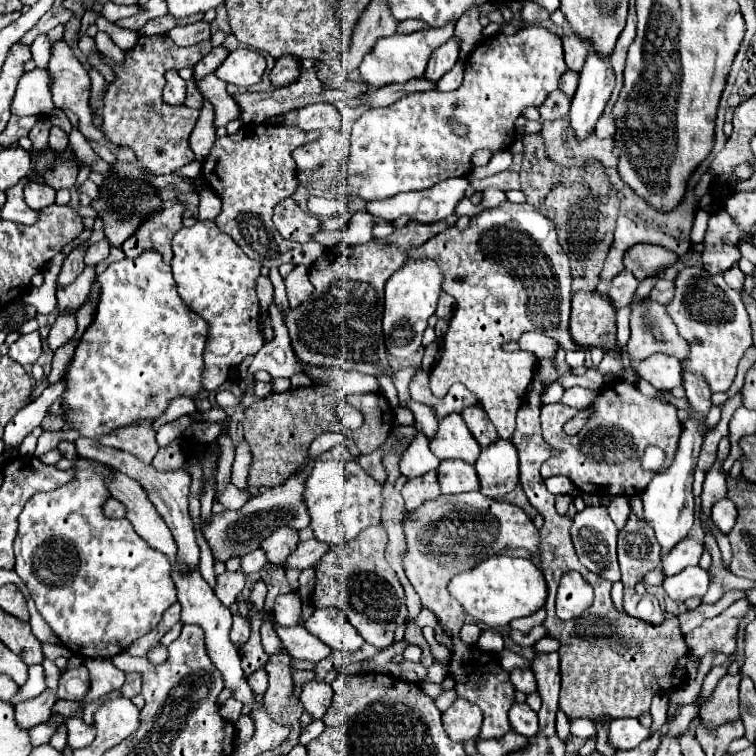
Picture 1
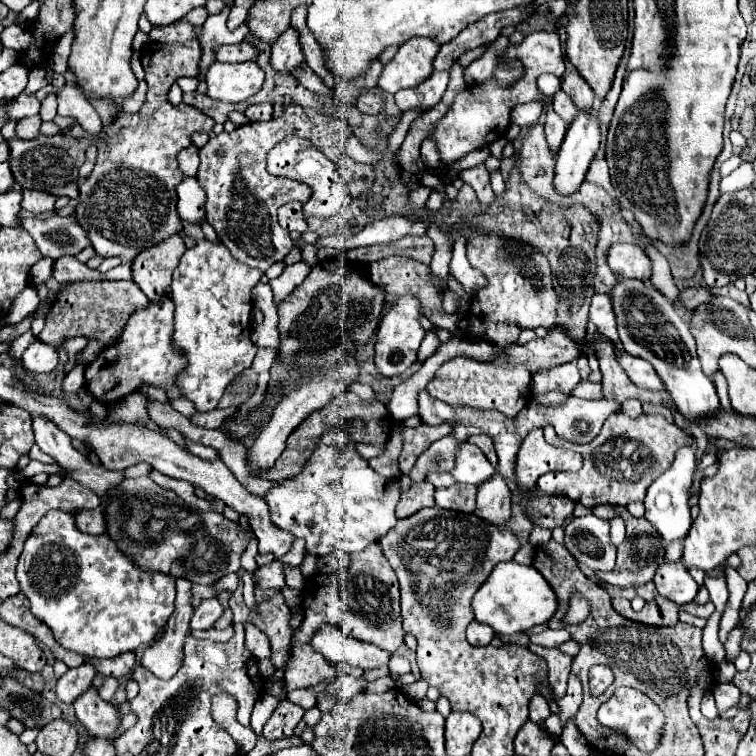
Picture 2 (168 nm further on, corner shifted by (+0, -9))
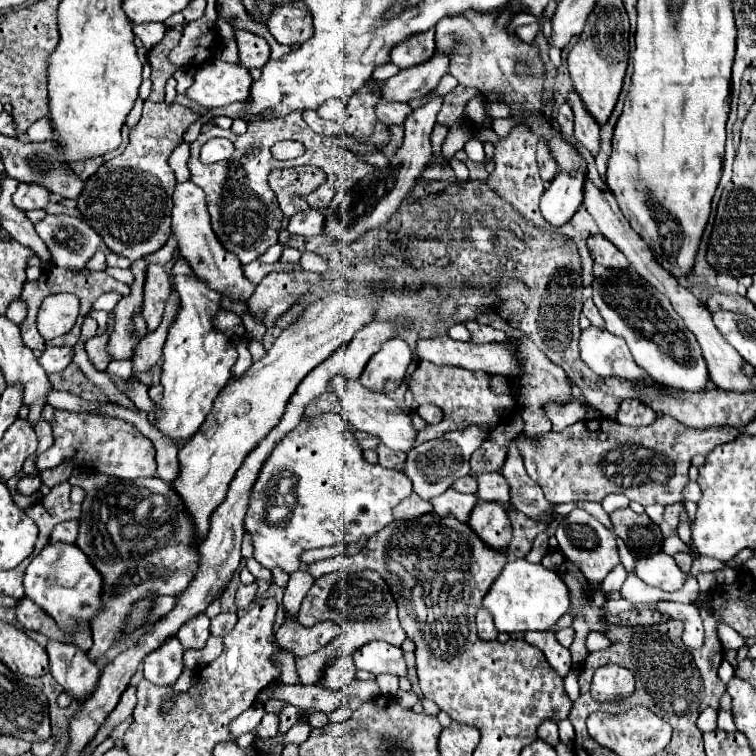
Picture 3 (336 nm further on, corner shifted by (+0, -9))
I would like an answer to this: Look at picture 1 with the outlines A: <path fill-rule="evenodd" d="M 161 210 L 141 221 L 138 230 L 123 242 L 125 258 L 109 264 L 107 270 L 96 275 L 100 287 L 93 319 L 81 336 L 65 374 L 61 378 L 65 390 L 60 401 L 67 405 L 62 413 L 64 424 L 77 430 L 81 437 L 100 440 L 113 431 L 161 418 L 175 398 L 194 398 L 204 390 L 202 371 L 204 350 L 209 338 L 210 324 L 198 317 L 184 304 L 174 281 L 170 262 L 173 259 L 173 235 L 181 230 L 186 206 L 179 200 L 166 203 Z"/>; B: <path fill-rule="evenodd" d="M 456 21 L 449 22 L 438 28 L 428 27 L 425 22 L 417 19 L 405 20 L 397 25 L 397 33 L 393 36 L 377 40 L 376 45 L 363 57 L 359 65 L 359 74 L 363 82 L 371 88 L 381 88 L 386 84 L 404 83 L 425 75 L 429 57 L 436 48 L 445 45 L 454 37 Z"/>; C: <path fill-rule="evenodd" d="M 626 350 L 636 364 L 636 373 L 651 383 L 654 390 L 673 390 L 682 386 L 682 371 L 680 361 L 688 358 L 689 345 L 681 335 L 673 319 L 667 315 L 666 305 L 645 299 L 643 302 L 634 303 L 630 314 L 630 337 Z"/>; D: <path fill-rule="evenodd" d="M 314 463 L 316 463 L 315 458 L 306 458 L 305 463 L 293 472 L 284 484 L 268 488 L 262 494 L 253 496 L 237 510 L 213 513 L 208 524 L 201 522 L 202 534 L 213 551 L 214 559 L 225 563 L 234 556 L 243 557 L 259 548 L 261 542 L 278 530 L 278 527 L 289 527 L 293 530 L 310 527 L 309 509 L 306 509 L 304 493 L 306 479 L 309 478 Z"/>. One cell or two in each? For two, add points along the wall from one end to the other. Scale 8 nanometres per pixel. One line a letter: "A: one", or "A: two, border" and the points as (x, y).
A: two, border (125, 257), (136, 257), (146, 248), (151, 248), (159, 252), (162, 258), (169, 263)
B: two, border (428, 27), (409, 33), (396, 33)
C: two, border (679, 361), (672, 355), (652, 352), (637, 363)
D: one

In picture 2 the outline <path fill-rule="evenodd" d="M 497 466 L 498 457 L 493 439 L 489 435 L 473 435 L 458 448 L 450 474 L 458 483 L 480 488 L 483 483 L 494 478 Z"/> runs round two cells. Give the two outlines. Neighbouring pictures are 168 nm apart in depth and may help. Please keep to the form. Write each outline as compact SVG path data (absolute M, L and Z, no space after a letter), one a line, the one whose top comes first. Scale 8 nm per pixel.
M473 435L472 437L469 437L468 443L476 445L479 450L482 451L483 455L485 455L485 458L489 460L489 463L492 463L493 467L497 468L498 457L496 454L493 439L489 438L489 435Z
M462 442L461 448L458 448L456 453L456 461L450 474L458 483L480 488L483 483L494 478L496 472L496 467L489 463L489 460L476 445Z

